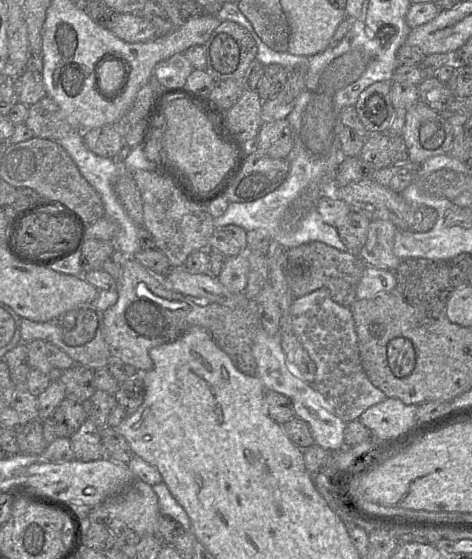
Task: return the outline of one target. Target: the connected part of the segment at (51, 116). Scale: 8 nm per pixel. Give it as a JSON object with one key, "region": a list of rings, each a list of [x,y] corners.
{"region":[[[45,96],[37,103],[29,106],[25,125],[34,133],[34,137],[60,141],[73,130],[59,105],[49,96]]]}

